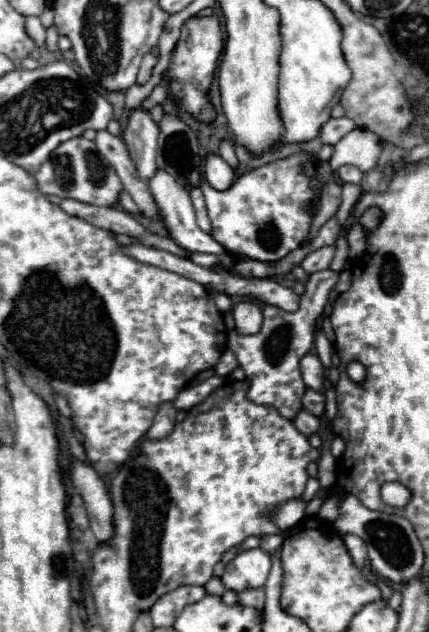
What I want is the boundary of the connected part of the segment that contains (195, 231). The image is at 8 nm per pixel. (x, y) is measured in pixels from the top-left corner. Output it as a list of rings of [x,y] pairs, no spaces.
[[[157,170],[157,174],[149,180],[149,190],[151,196],[157,198],[157,206],[161,206],[161,218],[165,218],[165,226],[169,226],[169,238],[177,242],[177,246],[189,250],[189,252],[209,252],[209,254],[221,254],[225,248],[213,240],[211,234],[205,234],[197,224],[195,224],[195,210],[191,204],[189,194],[173,176],[169,176],[163,170]]]

